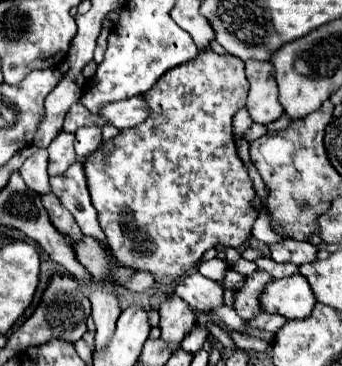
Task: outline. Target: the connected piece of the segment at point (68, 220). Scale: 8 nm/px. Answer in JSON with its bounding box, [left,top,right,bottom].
[42,193,82,241]

